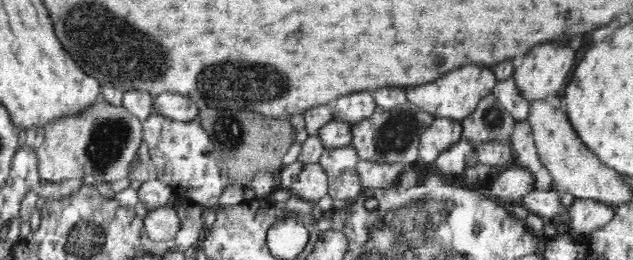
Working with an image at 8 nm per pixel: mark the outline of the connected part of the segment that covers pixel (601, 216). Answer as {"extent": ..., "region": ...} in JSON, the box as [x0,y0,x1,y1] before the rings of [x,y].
{"extent":[567,198,615,234],"region":[[[577,198],[567,208],[571,217],[571,227],[577,233],[589,234],[591,231],[609,223],[615,215],[615,209],[599,202]]]}

